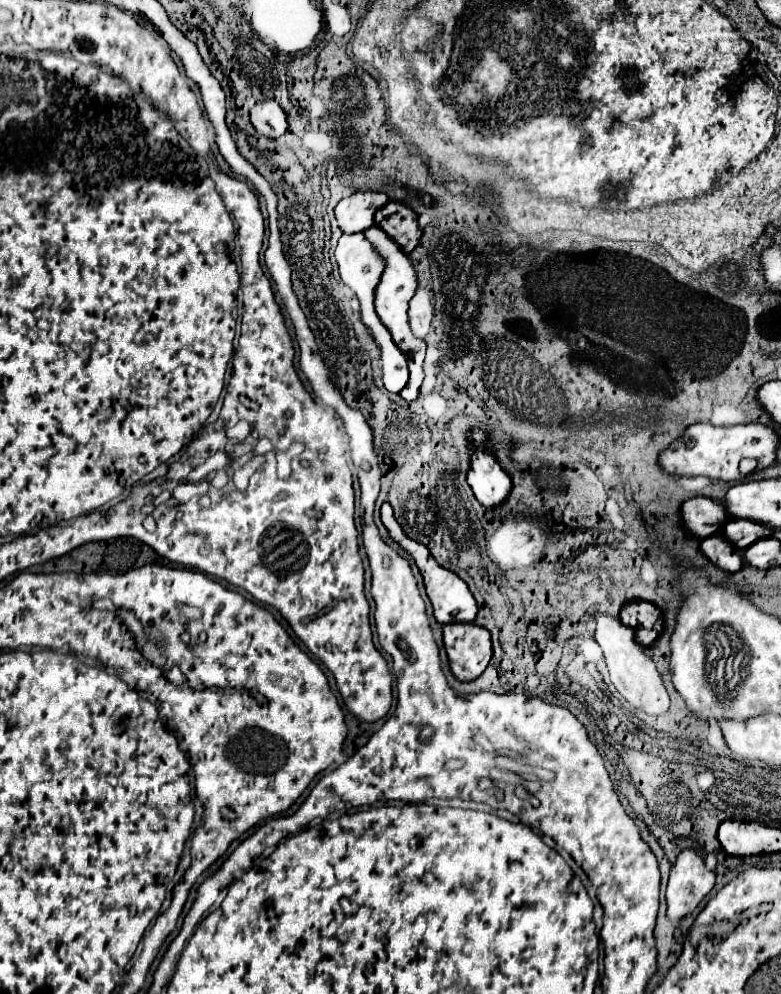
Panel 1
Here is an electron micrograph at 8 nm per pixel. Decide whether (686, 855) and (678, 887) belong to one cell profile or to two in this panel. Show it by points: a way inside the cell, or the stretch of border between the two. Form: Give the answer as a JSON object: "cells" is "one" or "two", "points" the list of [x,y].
{"cells":"one","points":[[680,871]]}

